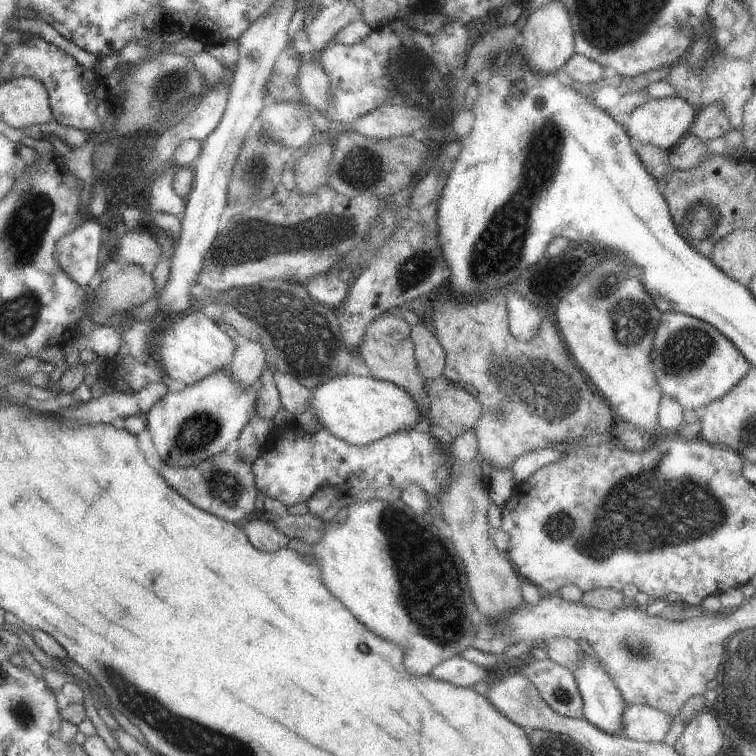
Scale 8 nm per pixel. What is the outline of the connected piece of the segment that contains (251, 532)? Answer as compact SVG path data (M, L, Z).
M260 518L245 522L240 529L251 546L260 551L267 552L285 548L290 539L285 533L277 530L273 524Z

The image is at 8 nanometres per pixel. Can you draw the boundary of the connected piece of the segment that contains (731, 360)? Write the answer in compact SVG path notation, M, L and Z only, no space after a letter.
M674 312L662 313L653 335L651 364L662 396L669 396L681 408L701 408L721 398L750 369L742 354L702 320Z

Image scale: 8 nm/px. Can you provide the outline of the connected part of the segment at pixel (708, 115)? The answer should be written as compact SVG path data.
M711 104L696 113L687 134L707 142L725 135L730 129L726 110L719 104Z

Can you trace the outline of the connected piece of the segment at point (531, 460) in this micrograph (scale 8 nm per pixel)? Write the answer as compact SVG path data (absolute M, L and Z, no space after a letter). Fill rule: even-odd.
M561 447L537 448L518 456L509 466L514 484L527 480L541 465L559 460Z

